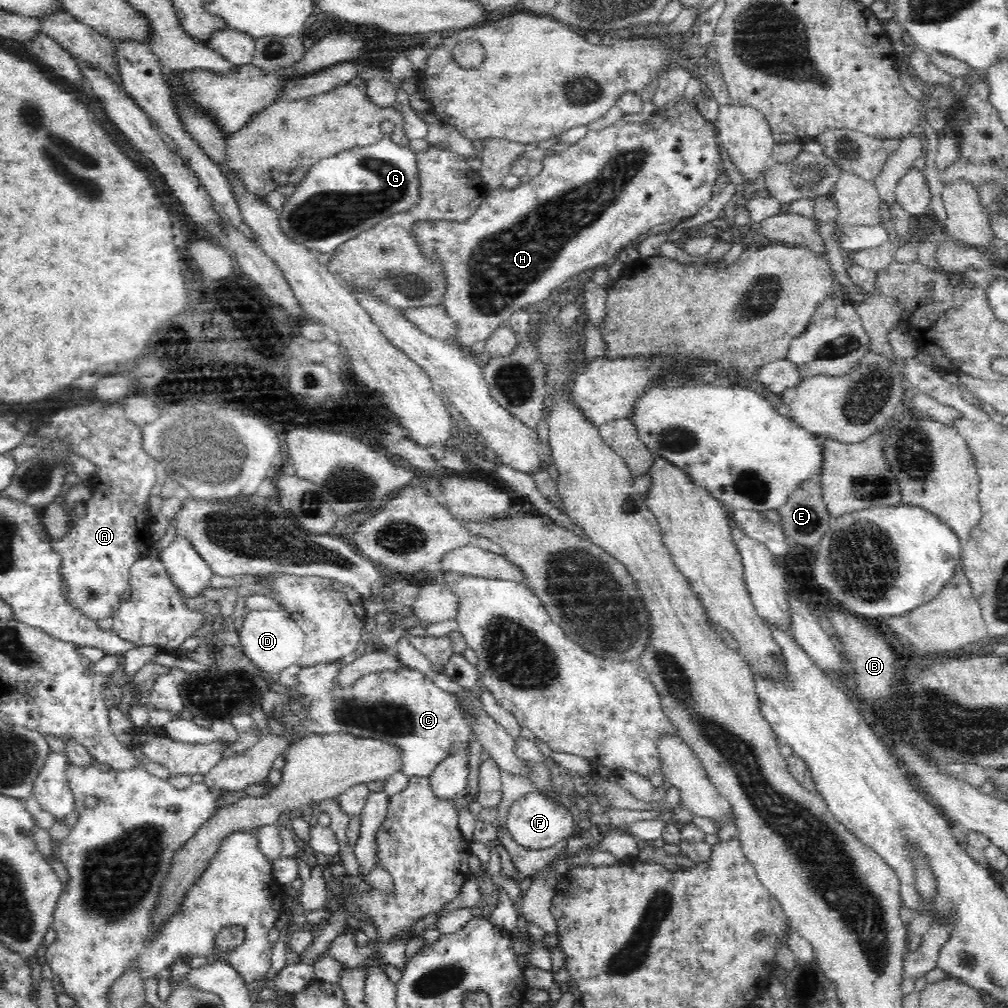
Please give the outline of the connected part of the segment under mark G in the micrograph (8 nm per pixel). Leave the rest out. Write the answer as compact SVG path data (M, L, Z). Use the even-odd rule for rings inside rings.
M386 137L376 144L354 146L342 150L336 156L328 156L313 164L295 184L294 192L286 198L278 227L286 238L296 244L302 244L308 250L316 250L320 254L334 254L338 246L358 234L374 228L386 216L396 212L406 212L417 201L417 168L416 154L408 146L395 144Z

